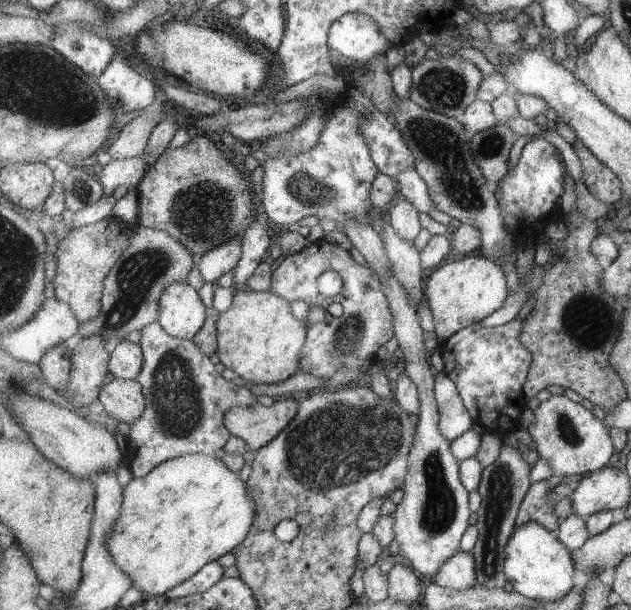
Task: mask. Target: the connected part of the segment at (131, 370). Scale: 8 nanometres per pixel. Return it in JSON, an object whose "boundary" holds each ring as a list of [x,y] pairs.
{"boundary":[[[123,340],[110,354],[109,369],[113,378],[137,380],[144,364],[144,351],[139,343]]]}

